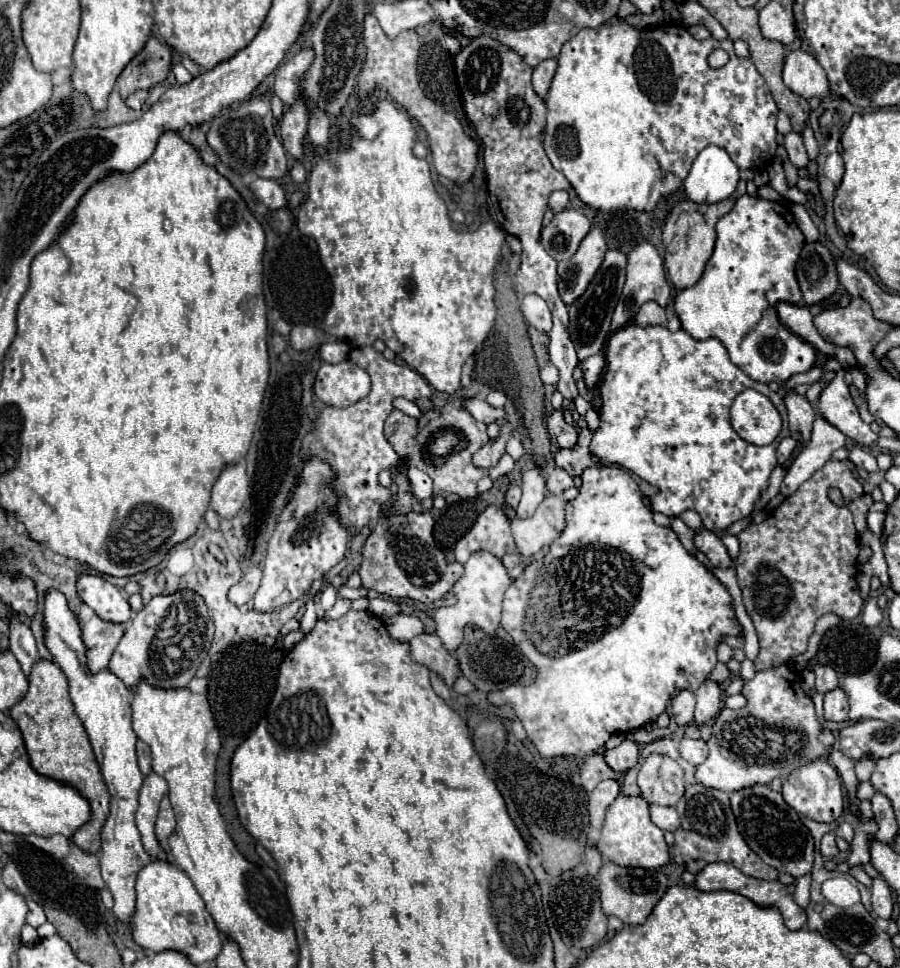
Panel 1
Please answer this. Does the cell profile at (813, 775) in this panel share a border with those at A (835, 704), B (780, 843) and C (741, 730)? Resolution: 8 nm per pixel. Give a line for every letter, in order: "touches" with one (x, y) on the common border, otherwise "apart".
A: apart
B: touches (788, 804)
C: touches (804, 764)

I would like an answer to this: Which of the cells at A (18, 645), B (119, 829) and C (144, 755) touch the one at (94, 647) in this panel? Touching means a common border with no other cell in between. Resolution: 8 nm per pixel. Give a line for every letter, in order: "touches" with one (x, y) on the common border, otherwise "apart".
A: apart
B: touches (87, 651)
C: apart

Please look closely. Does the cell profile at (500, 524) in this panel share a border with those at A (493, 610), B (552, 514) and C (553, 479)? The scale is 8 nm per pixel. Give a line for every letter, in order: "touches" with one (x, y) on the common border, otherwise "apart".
A: touches (484, 551)
B: touches (512, 535)
C: apart

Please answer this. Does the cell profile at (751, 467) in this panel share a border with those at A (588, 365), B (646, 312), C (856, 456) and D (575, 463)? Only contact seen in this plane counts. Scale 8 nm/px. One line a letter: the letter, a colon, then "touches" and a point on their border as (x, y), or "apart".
A: touches (604, 367)
B: touches (648, 325)
C: apart
D: touches (589, 445)

